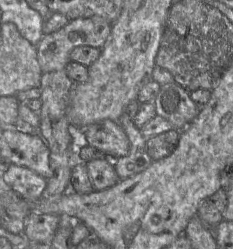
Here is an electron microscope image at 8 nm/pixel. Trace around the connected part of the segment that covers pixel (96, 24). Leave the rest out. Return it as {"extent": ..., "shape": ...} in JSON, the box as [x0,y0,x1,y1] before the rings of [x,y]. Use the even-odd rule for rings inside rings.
{"extent":[37,16,112,73],"shape":[[[98,16],[70,20],[63,28],[44,34],[37,47],[43,73],[66,70],[71,52],[79,46],[102,48],[110,37],[112,24]]]}

